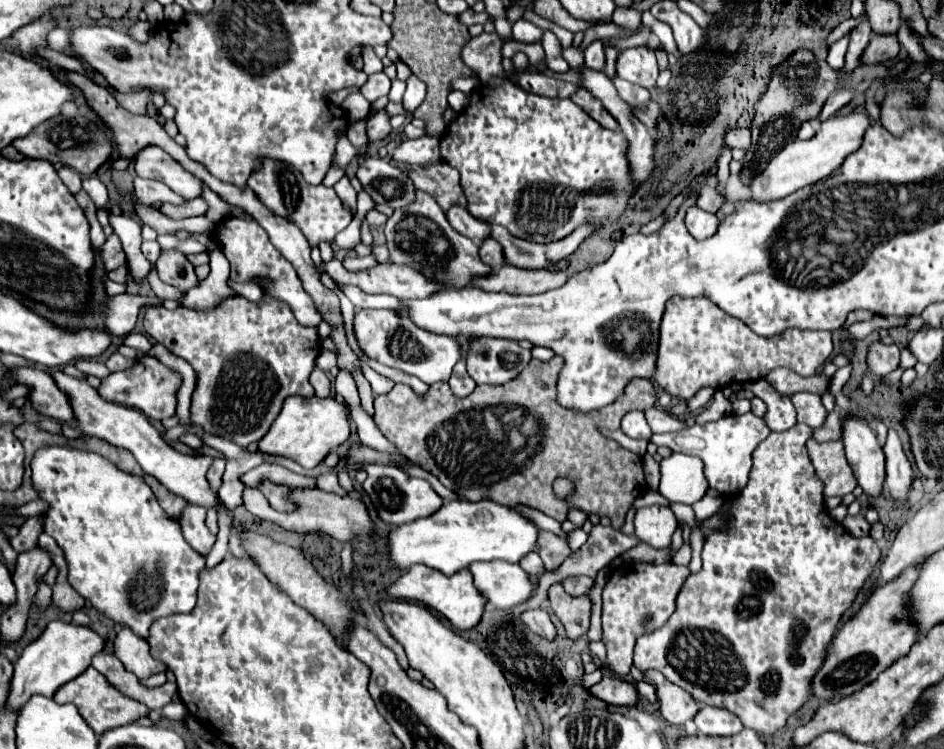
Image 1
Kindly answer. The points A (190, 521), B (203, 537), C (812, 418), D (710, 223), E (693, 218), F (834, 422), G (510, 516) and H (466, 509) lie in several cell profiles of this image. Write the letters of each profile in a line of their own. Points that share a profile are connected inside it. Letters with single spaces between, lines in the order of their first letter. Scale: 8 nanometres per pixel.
A B
C
D E
F
G H

